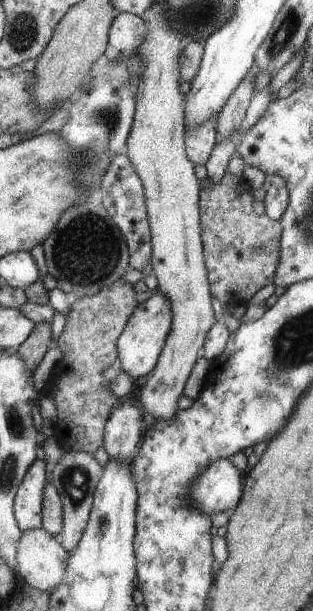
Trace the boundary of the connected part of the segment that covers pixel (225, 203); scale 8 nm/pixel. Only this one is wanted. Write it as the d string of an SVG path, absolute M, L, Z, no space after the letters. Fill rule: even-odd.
M225 172L217 184L210 184L206 177L200 182L200 226L205 267L210 293L224 307L228 305L226 301L230 295L240 291L240 283L250 281L250 273L254 277L254 269L256 291L272 283L272 275L276 273L279 260L282 226L278 220L270 219L265 214L264 203L254 200L254 190L241 175Z

